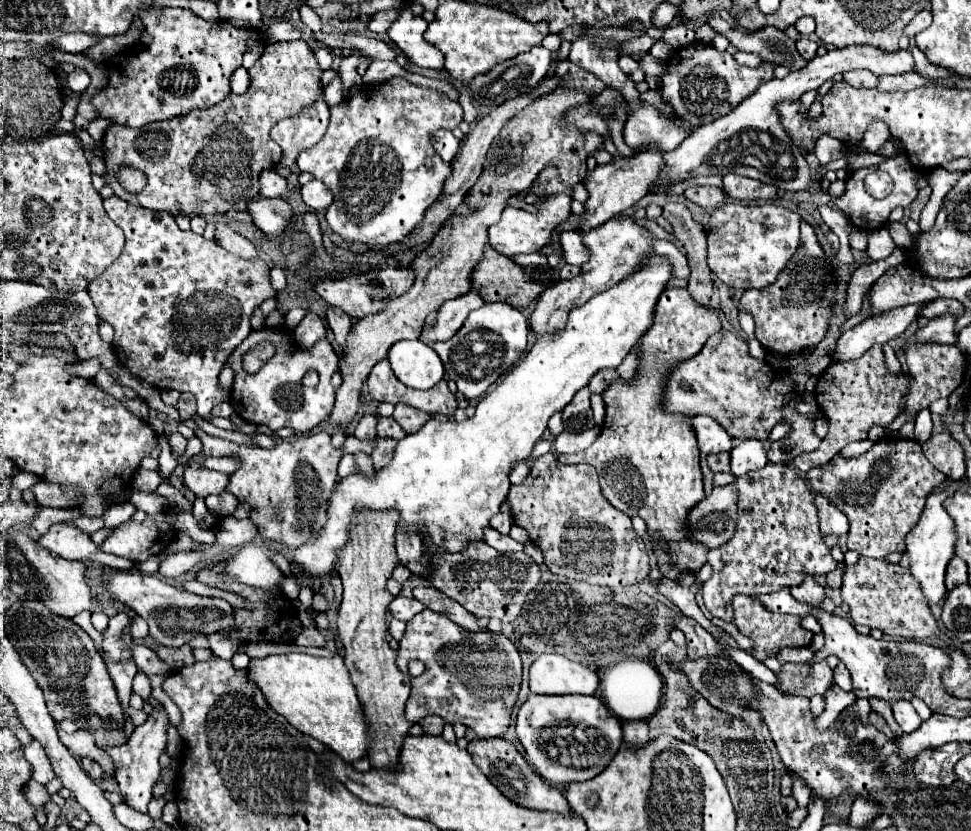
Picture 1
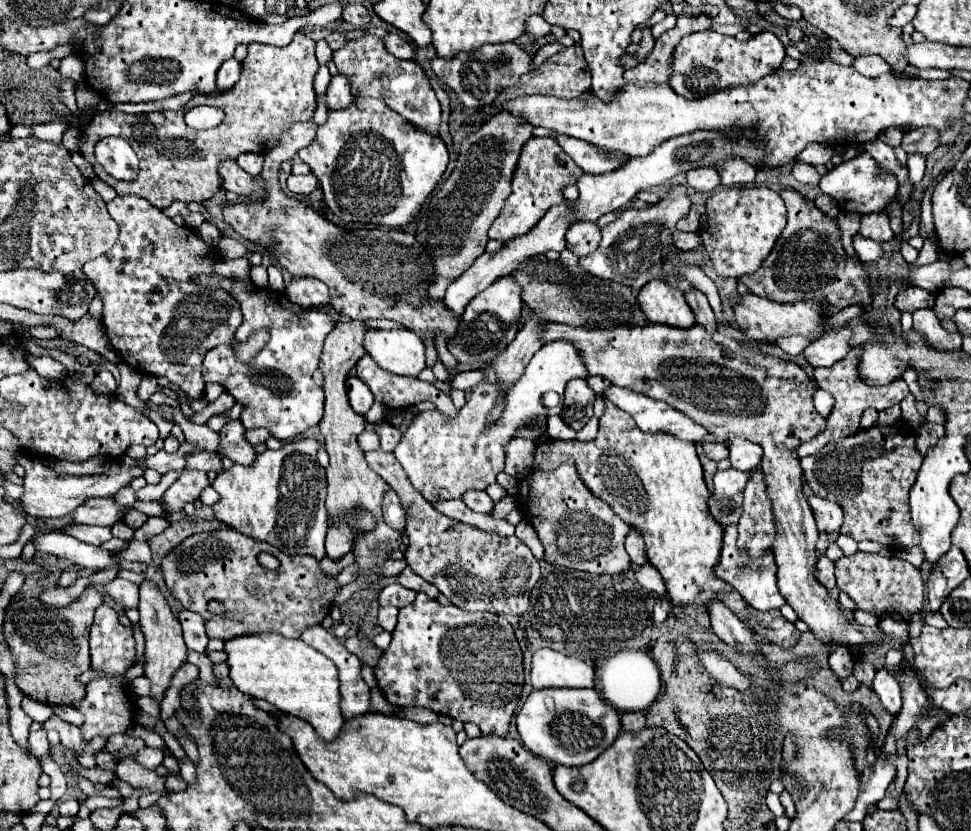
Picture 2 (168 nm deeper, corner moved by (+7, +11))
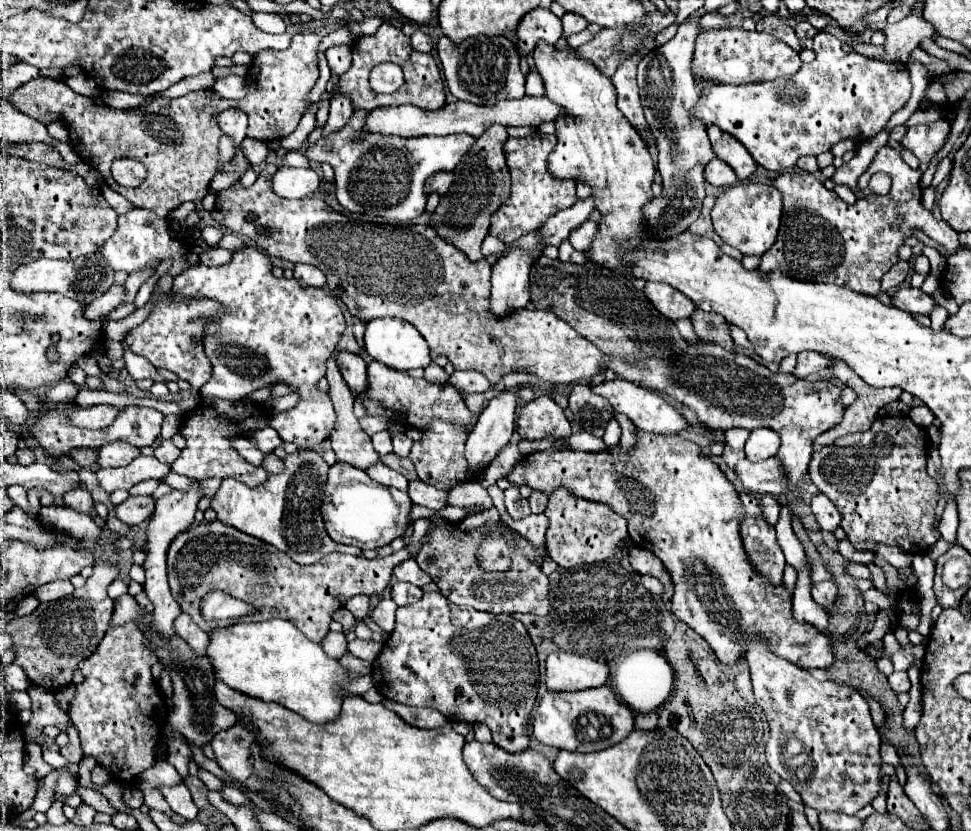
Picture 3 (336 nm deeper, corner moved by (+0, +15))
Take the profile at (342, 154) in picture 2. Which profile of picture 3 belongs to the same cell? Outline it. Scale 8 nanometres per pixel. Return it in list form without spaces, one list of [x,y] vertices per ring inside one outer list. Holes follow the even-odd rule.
[[[356,110],[346,128],[306,148],[306,156],[314,162],[332,164],[336,172],[336,198],[348,212],[392,218],[396,224],[412,222],[424,212],[428,198],[424,192],[426,180],[436,172],[454,170],[476,138],[466,134],[450,134],[410,140],[398,136],[366,136],[358,140],[366,114],[368,112],[364,110]]]

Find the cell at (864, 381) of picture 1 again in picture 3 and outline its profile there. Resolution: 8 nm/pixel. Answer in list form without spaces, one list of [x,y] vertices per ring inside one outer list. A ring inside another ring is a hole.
[[[834,364],[830,366],[830,372],[836,380],[840,380],[842,384],[854,388],[858,392],[858,398],[854,404],[850,404],[844,412],[844,420],[826,430],[824,434],[820,434],[814,442],[814,450],[818,448],[824,448],[824,446],[830,446],[836,438],[840,436],[846,436],[846,434],[852,434],[852,432],[864,432],[872,426],[878,410],[894,400],[900,398],[902,390],[900,388],[872,388],[868,386],[862,378],[854,376],[854,372],[850,372],[850,368],[842,366],[842,364]]]

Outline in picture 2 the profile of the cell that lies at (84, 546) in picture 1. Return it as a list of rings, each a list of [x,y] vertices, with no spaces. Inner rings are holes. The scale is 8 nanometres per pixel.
[[[89,498],[73,512],[71,524],[107,524],[113,526],[121,520],[121,508],[113,502],[113,498]]]

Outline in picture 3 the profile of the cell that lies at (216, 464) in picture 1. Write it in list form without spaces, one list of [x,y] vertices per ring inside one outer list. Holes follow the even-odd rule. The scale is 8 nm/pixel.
[[[268,454],[262,466],[264,466],[270,474],[280,474],[280,472],[284,472],[284,462],[282,462],[280,458],[276,458],[274,454]]]

